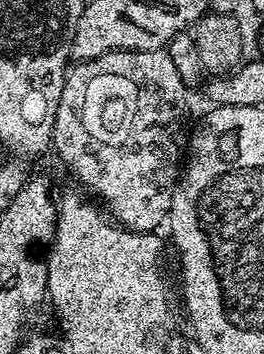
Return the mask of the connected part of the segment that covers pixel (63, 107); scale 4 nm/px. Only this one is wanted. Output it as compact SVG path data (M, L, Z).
M165 48L117 49L111 53L100 55L91 61L79 61L67 72L64 91L60 95L60 103L56 107L56 119L54 120L54 132L52 134L53 152L58 152L59 159L70 168L71 175L83 185L81 188L85 190L91 198L101 202L105 212L109 214L117 224L121 225L124 229L131 229L133 233L153 233L159 228L157 225L160 224L161 221L163 224L170 216L174 190L178 187L180 162L184 157L182 120L186 117L186 96L188 96L186 84L180 79L180 71L176 71L176 63L172 63L169 52L167 52Z

